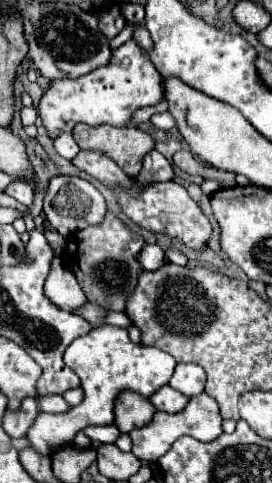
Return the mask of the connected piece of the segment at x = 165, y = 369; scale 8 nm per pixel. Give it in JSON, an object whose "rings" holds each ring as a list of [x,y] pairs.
{"rings":[[[98,326],[92,328],[86,336],[76,338],[68,350],[64,352],[64,362],[78,374],[80,378],[80,386],[84,390],[84,398],[78,406],[70,408],[68,412],[64,412],[58,420],[58,416],[50,416],[50,414],[38,414],[38,418],[34,420],[32,428],[28,430],[26,438],[30,442],[30,446],[44,456],[52,456],[54,452],[62,450],[62,446],[70,446],[74,436],[92,424],[112,424],[114,422],[114,398],[118,396],[118,392],[122,390],[134,390],[146,398],[150,398],[158,388],[162,388],[164,384],[168,384],[168,380],[172,378],[176,360],[152,346],[142,346],[142,344],[134,344],[128,338],[128,330],[126,328],[118,328],[118,326]]]}

